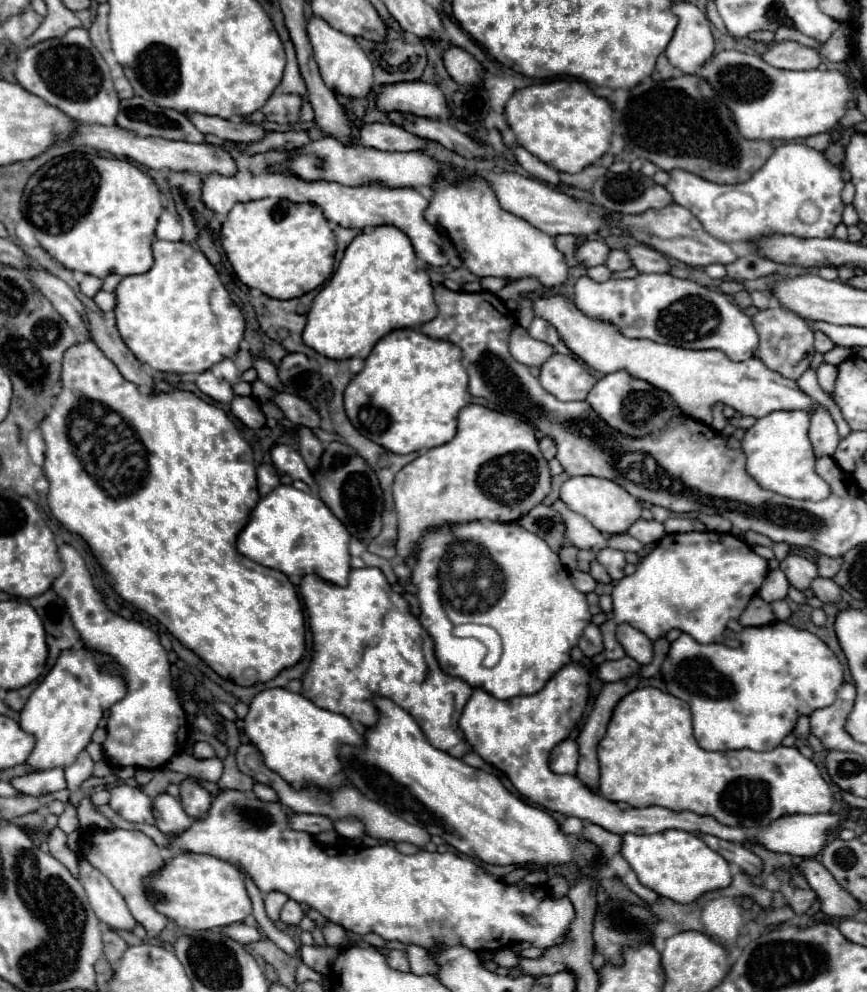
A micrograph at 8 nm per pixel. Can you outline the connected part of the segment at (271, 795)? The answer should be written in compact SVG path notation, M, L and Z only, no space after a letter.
M255 783L255 785L253 785L253 793L255 793L259 799L263 799L263 801L277 801L277 793L275 793L271 787L265 787L265 785L261 785L261 783Z

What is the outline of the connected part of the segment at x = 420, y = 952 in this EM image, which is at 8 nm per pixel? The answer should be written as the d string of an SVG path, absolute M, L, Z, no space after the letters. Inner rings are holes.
M405 945L405 953L411 965L411 973L415 975L433 975L437 971L435 961L429 957L429 953L419 945Z

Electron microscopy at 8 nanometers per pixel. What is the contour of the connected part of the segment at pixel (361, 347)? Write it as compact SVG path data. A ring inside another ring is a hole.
M381 225L371 229L369 233L359 233L341 253L341 257L337 253L337 237L335 237L335 246L334 271L336 268L337 271L335 273L333 271L333 277L323 285L323 289L313 299L311 311L307 315L307 327L303 331L303 343L307 347L331 359L349 359L349 357L365 359L373 349L373 345L389 331L405 327L417 329L437 315L431 279L423 269L423 265L419 265L413 245L401 229L393 225Z

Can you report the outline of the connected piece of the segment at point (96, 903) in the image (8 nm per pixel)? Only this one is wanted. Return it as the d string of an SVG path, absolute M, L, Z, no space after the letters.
M79 859L79 881L85 887L89 903L95 915L111 929L133 929L135 919L127 909L125 899L115 891L115 887L97 871L87 859Z

